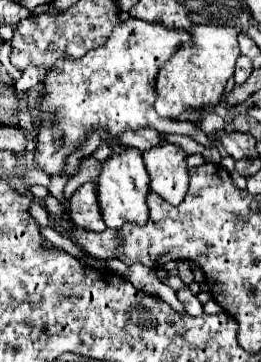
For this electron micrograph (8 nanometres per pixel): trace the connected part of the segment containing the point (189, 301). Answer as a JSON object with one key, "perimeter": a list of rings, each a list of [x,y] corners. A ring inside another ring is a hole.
{"perimeter":[[[184,287],[184,289],[178,291],[178,299],[180,299],[180,303],[184,305],[184,309],[186,309],[188,315],[192,315],[192,317],[200,317],[200,315],[204,315],[202,303],[196,299],[196,295],[192,295],[192,291],[190,291],[188,287]]]}

